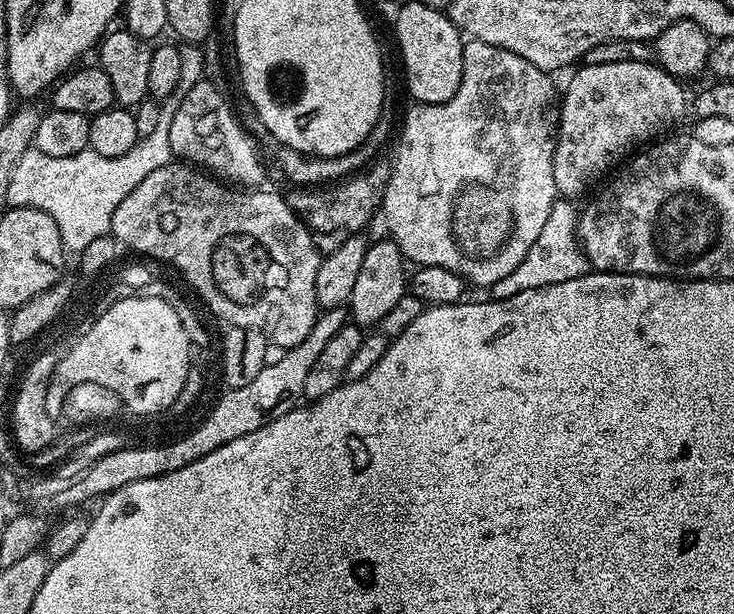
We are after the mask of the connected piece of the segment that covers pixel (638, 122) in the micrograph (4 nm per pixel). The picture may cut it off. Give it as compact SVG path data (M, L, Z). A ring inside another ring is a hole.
M648 60L606 62L598 66L584 64L576 70L568 89L565 92L563 89L562 99L558 104L560 123L554 154L554 182L557 193L564 198L582 195L599 176L607 177L613 171L611 168L623 156L631 157L641 146L672 130L667 128L674 127L683 118L684 108L686 112L686 96L684 100L684 92L680 89L683 88L681 81L671 76L665 68L661 68L659 63Z

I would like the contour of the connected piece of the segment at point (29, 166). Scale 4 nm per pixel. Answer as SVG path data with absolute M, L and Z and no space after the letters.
M158 120L153 133L137 140L126 154L119 155L116 159L105 158L92 149L80 151L70 158L52 158L32 146L21 155L12 170L5 201L11 207L40 209L50 214L58 226L65 249L69 253L79 254L94 238L105 236L111 231L114 211L126 194L130 194L130 191L134 190L134 187L138 186L151 171L173 161L170 129L171 124L164 124L164 120Z

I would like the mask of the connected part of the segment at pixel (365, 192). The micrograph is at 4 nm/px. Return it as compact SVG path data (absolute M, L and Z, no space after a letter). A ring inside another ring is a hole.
M380 158L367 170L343 182L314 188L293 187L292 193L287 193L286 199L290 210L295 212L313 233L345 231L344 233L356 234L371 222L375 212L377 215L391 173L391 163L387 159L384 161Z

